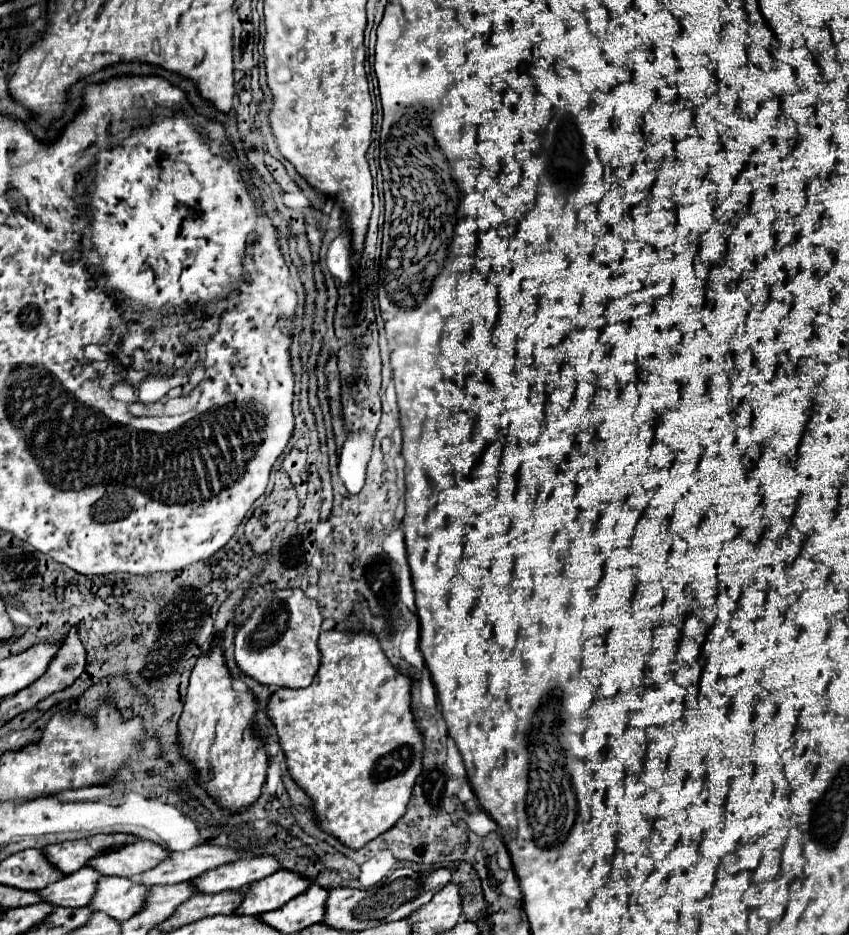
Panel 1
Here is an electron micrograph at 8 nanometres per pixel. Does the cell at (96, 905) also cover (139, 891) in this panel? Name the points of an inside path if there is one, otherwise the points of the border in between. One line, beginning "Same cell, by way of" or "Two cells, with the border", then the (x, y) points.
Same cell, by way of (132, 896)

